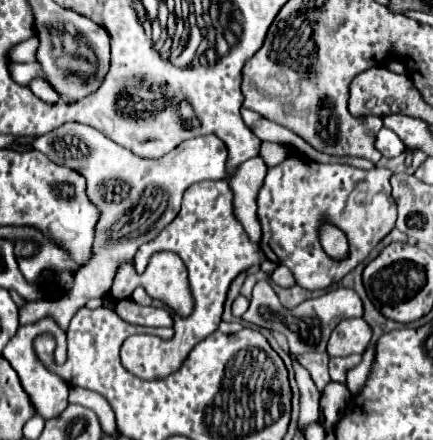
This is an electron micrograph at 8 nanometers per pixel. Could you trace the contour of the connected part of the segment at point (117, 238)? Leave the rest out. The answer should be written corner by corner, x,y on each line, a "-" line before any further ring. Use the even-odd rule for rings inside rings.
70,124
70,128
58,128
44,136
38,136
34,140
34,150
48,156
52,162
76,170
80,176
86,178
86,196
88,200
98,206
100,218
94,228
94,252
88,262
88,266
80,268
74,274
74,288
64,294
59,300
34,300
26,302
22,308
18,308
18,322
20,326
32,324
38,318
51,316
56,323
67,331
69,323
79,308
84,308
90,298
104,298
110,292
112,280
116,276
116,268
124,262
132,262
136,250
144,244
156,238
156,234
168,226
174,216
180,210
180,200
184,190
200,180
230,180
230,190
234,194
234,216
246,230
248,238
252,242
260,242
262,230
256,216
256,196
266,176
266,164
260,156
254,160
248,160
246,164
240,164
234,174
228,174
226,160
228,150
226,144
210,136
198,136
194,140
186,140
180,146
176,146
172,152
158,160
144,160
134,156
130,150
118,146
116,142
110,142
104,134
100,134
94,128
-
154,190
160,190
166,196
166,208
160,214
160,218
152,224
152,196
-
108,220
112,224
108,226

